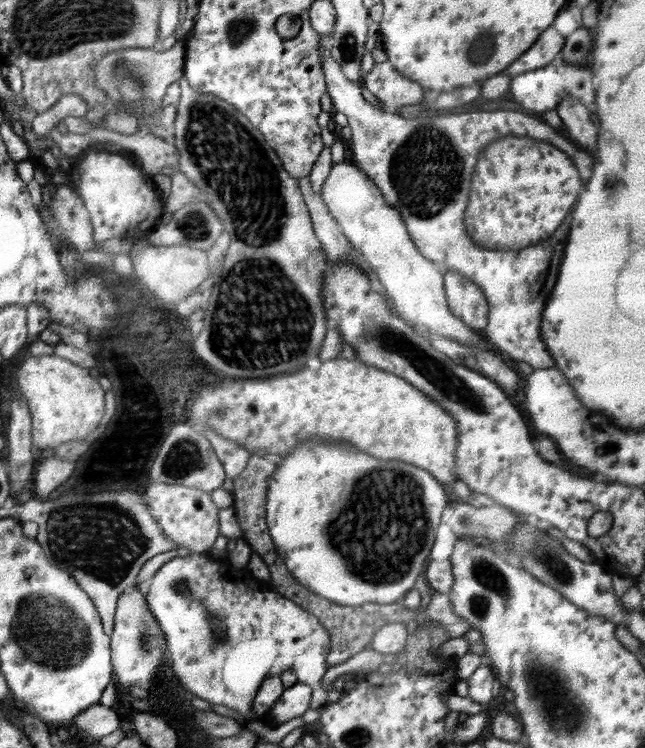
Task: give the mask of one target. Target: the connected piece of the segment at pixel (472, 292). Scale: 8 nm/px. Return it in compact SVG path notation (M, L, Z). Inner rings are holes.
M443 270L447 305L452 314L476 331L488 322L489 304L482 289L458 272Z

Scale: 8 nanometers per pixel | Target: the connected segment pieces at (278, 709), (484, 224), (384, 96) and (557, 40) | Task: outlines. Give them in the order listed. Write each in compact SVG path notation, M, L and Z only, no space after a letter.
M296 682L290 688L286 688L283 694L272 706L270 714L276 720L277 725L288 724L294 718L302 717L310 709L312 688L304 683Z
M504 135L478 154L464 216L466 233L478 247L490 250L538 245L559 229L582 190L575 162L556 146L526 135Z
M388 60L376 63L362 78L362 86L380 100L382 109L390 111L417 105L428 96L417 82L402 76Z
M550 26L540 34L540 38L528 48L528 52L524 52L514 64L512 68L507 68L502 75L508 75L510 78L518 74L536 70L550 64L554 60L554 56L562 50L565 38L554 28Z

